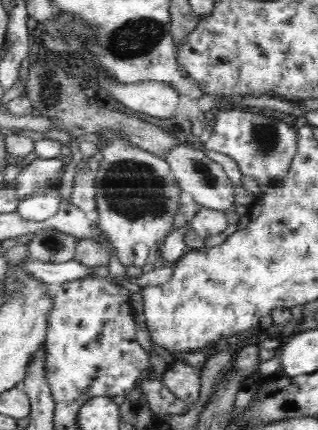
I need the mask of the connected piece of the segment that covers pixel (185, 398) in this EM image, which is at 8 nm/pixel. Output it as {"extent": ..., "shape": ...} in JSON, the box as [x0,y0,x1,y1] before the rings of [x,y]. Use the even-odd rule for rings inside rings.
{"extent":[163,361,200,405],"shape":[[[174,361],[163,375],[164,385],[186,405],[198,401],[200,371]]]}

